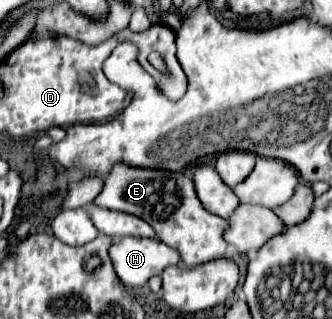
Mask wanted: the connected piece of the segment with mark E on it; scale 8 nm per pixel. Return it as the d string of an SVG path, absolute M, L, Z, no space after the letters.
M118 161L106 175L104 187L92 203L96 207L130 213L144 219L156 231L162 243L180 253L184 267L196 267L200 263L226 255L226 241L222 239L226 219L212 215L202 207L196 197L192 179L186 177L182 171L132 167Z

